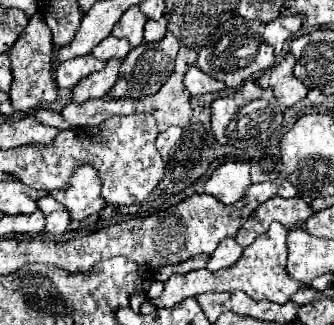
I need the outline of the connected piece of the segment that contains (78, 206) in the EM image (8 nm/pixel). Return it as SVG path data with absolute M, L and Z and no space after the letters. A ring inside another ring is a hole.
M92 166L76 168L72 180L68 180L68 188L50 192L50 196L70 210L72 220L84 220L106 206L100 196L100 176Z

